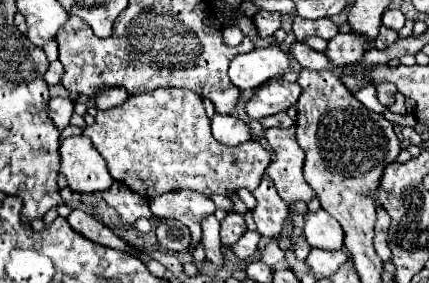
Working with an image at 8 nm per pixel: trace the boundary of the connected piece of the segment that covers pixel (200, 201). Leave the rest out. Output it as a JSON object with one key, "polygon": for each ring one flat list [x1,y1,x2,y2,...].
{"polygon":[[176,190,176,192,166,192,150,200,150,212,159,219,174,218,187,225,191,232,191,245,188,249,192,252,201,241,200,218,214,214,216,206,214,202,192,190]]}

